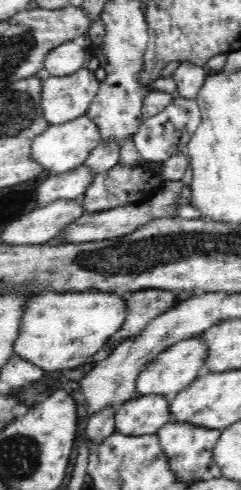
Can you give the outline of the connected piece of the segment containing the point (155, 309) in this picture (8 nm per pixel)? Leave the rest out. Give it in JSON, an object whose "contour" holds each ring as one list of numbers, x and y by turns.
{"contour":[[144,289,123,294,126,305,126,318,120,331,104,347,119,346,127,339,136,337,144,331,148,323,151,323,161,313,165,313,170,307,177,305,177,292,164,289]]}

